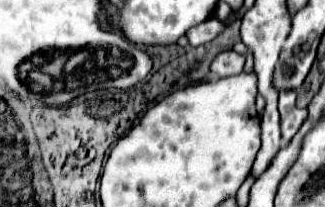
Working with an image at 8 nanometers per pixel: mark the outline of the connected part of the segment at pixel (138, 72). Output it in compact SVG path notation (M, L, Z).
M131 45L131 71L127 71L127 75L119 75L119 79L115 79L111 87L129 89L139 81L143 81L149 71L151 71L151 57L145 51L139 51Z

